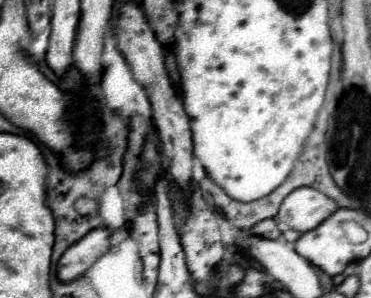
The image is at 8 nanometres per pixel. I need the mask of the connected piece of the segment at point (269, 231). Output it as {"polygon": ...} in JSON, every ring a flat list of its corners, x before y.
{"polygon":[[274,219,260,221,260,223,254,225,248,233,250,233,250,235,260,235,260,237,266,237,266,239,278,239,278,237,280,237,280,231,276,229,276,221,274,221]]}

